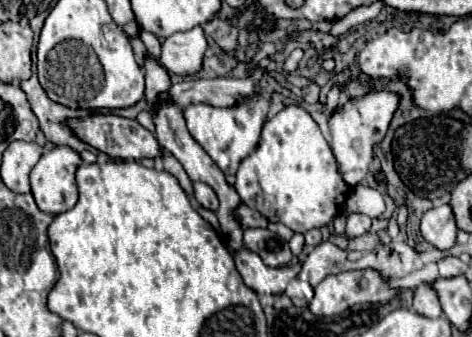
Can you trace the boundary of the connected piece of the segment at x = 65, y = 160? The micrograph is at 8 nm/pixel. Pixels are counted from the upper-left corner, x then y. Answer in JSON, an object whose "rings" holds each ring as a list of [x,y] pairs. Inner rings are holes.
{"rings":[[[56,146],[50,152],[44,152],[38,164],[32,168],[30,184],[32,194],[38,204],[38,208],[46,214],[62,214],[70,210],[78,202],[78,188],[76,188],[76,168],[82,164],[82,158],[68,146]]]}

